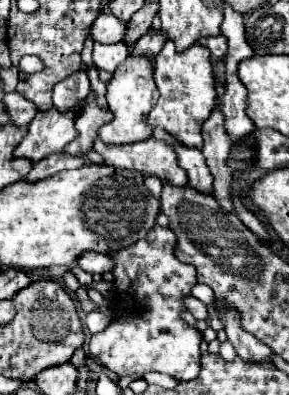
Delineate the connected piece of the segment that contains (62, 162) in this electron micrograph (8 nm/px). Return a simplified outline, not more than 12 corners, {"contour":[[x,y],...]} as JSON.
{"contour":[[54,153],[38,161],[26,183],[84,165],[82,157]]}

